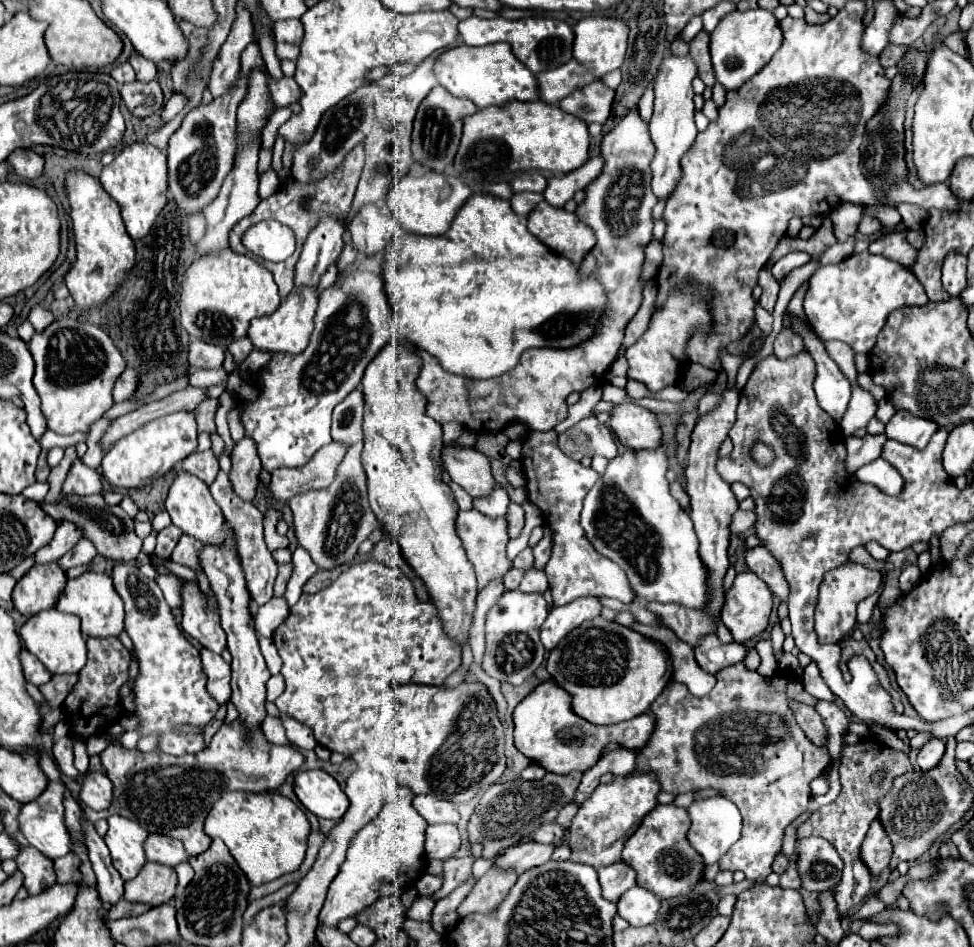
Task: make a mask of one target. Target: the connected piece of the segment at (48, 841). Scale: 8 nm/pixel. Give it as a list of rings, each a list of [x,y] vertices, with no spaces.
[[[50,782],[48,788],[36,800],[22,804],[20,814],[18,814],[18,828],[24,834],[24,838],[28,840],[28,844],[38,848],[50,860],[56,860],[70,852],[70,838],[68,838],[68,832],[64,826],[62,798],[64,798],[64,786],[58,782]]]

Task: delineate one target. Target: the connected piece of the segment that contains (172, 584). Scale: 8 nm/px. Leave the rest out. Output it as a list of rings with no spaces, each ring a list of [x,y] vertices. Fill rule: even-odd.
[[[158,574],[156,584],[162,588],[170,608],[182,608],[182,586],[184,586],[182,578],[174,574]]]

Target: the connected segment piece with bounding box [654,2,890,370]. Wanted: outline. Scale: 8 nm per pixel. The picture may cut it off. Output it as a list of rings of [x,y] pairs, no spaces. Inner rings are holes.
[[[848,2],[826,24],[810,26],[804,20],[784,18],[780,30],[784,42],[766,70],[760,70],[750,82],[738,90],[726,94],[724,106],[718,110],[718,118],[700,132],[682,158],[682,182],[670,196],[664,210],[666,234],[662,238],[664,260],[656,276],[658,298],[654,312],[668,300],[668,294],[684,282],[696,282],[696,290],[705,296],[710,294],[712,331],[694,331],[686,346],[686,358],[706,368],[720,370],[718,348],[738,340],[746,334],[754,322],[752,288],[758,284],[758,270],[766,264],[778,240],[784,236],[790,218],[798,216],[828,216],[840,202],[852,204],[878,204],[880,192],[860,172],[860,142],[864,136],[866,120],[876,114],[890,80],[884,76],[876,56],[868,56],[860,50],[864,2]],[[716,228],[730,228],[736,232],[732,248],[710,246],[710,236]]]

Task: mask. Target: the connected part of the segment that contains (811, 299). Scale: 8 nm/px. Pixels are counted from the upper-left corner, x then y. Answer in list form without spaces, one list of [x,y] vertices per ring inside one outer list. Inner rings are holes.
[[[868,250],[856,252],[838,264],[820,266],[808,282],[804,312],[816,334],[822,340],[846,342],[858,354],[868,354],[872,350],[876,336],[892,310],[928,302],[922,284],[910,270],[894,260],[870,254]]]

